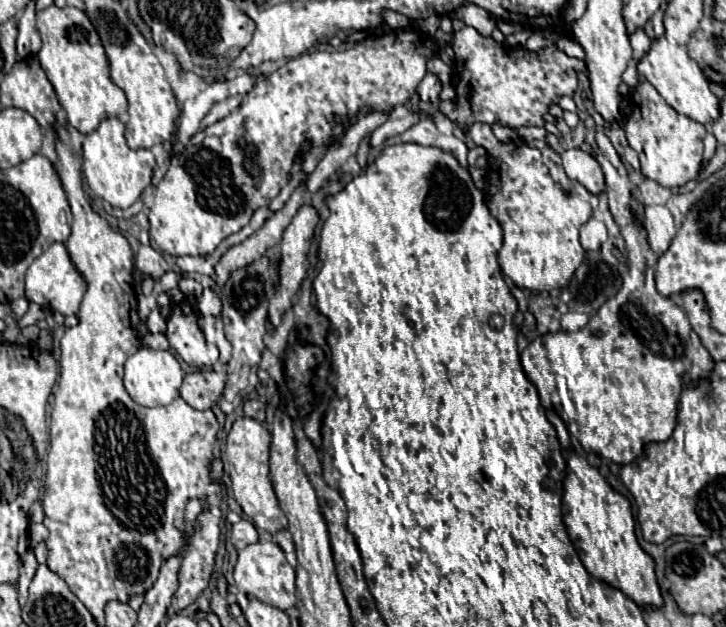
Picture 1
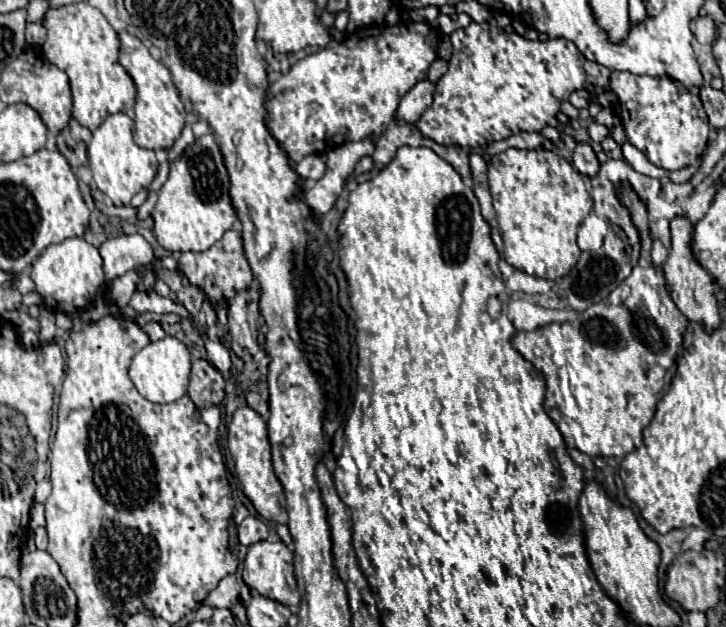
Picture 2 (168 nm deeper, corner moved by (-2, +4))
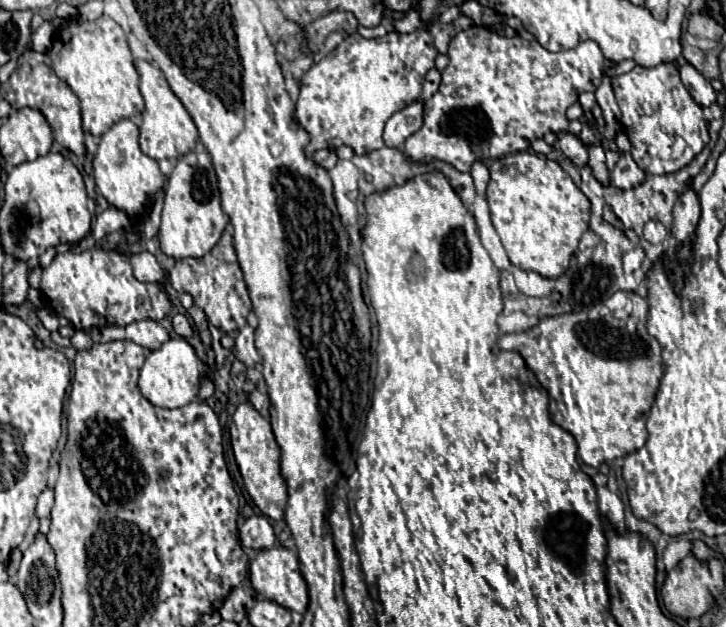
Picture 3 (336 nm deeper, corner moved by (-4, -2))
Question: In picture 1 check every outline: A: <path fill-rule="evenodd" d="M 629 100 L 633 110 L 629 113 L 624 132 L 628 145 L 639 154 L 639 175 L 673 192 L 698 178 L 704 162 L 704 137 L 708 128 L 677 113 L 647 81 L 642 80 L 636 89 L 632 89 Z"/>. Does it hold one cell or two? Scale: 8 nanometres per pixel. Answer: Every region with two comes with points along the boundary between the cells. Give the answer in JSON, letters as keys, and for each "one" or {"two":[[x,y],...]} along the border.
{"A":"one"}

